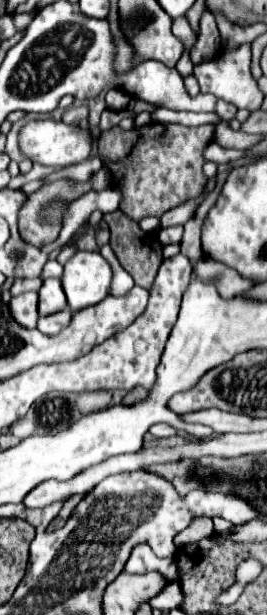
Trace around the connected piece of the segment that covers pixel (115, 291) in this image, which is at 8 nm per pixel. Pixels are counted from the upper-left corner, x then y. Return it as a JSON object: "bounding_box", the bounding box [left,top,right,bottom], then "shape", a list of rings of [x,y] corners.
{"bounding_box":[100,244,134,296],"shape":[[[106,244],[106,246],[102,246],[100,248],[100,254],[106,258],[106,262],[110,264],[110,268],[112,268],[112,282],[110,282],[110,296],[124,296],[124,294],[128,294],[130,290],[132,290],[132,286],[134,286],[134,280],[132,280],[132,276],[120,266],[120,262],[118,262],[118,258],[114,256],[114,252],[112,252],[112,248]]]}

